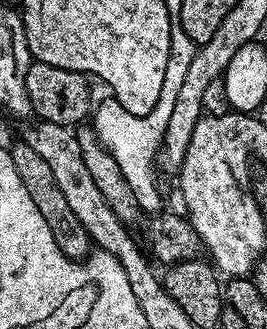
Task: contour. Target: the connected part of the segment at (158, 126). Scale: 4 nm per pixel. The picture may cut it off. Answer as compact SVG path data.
M173 22L170 61L166 65L166 81L162 85L162 97L158 97L158 105L154 105L154 109L150 113L146 113L146 117L138 117L126 113L126 109L122 109L119 101L108 97L105 98L105 103L97 102L95 104L94 114L90 119L92 127L99 132L102 145L113 155L124 174L132 180L140 206L148 213L159 212L162 207L160 206L160 191L156 188L157 172L154 168L158 163L166 125L170 121L170 109L174 109L174 97L178 97L182 77L186 73L186 69L190 69L190 61L194 61L197 46L194 41L190 41L190 37L186 37L186 29L182 29L180 22Z

